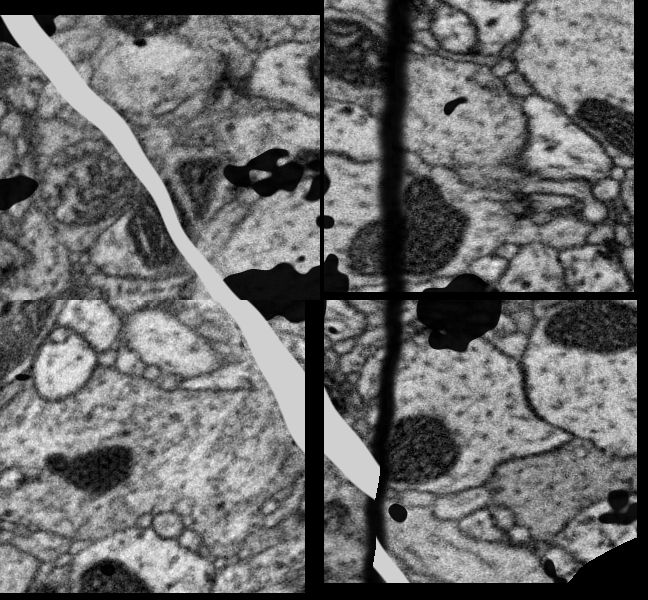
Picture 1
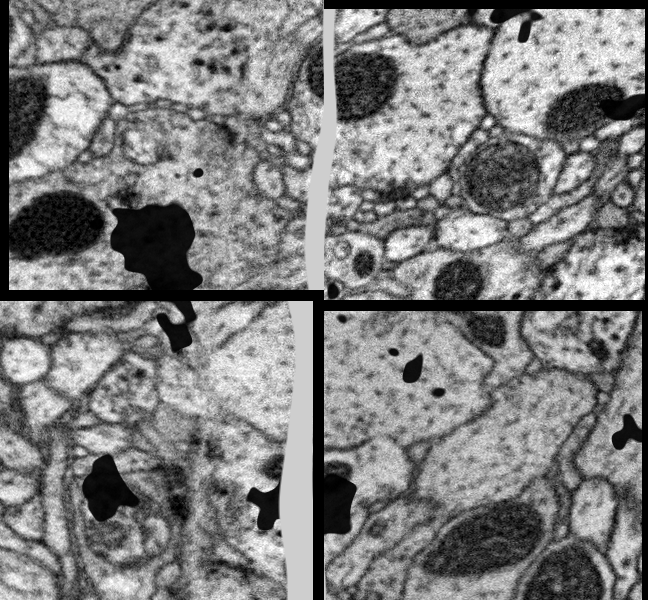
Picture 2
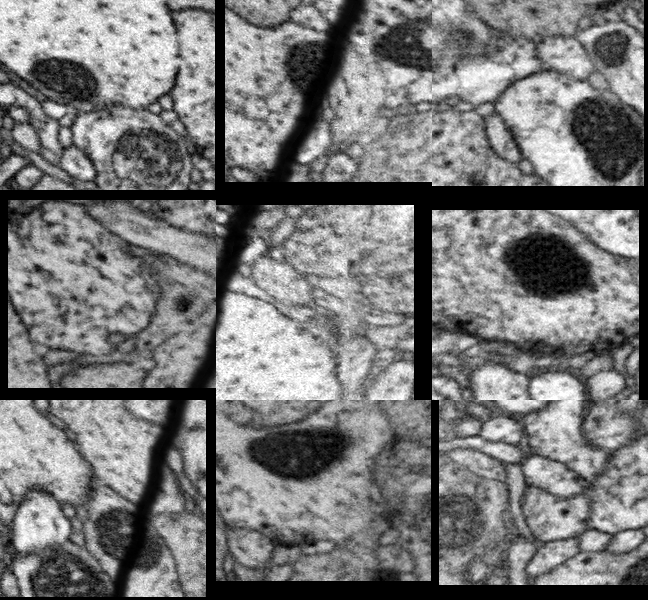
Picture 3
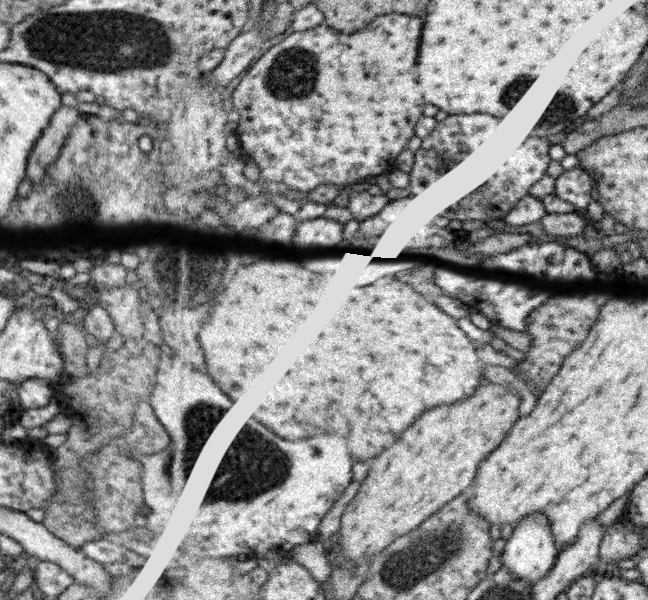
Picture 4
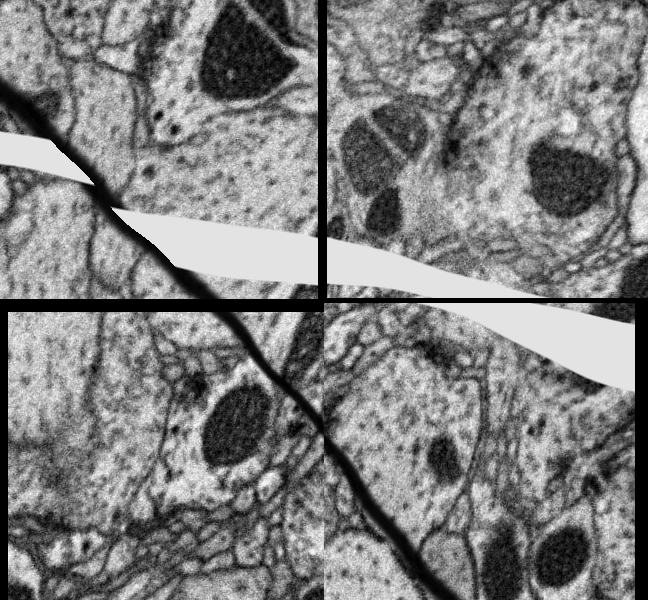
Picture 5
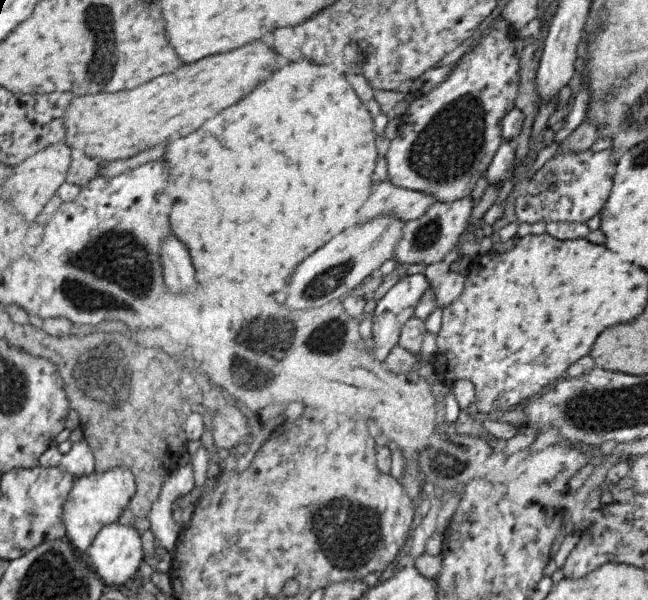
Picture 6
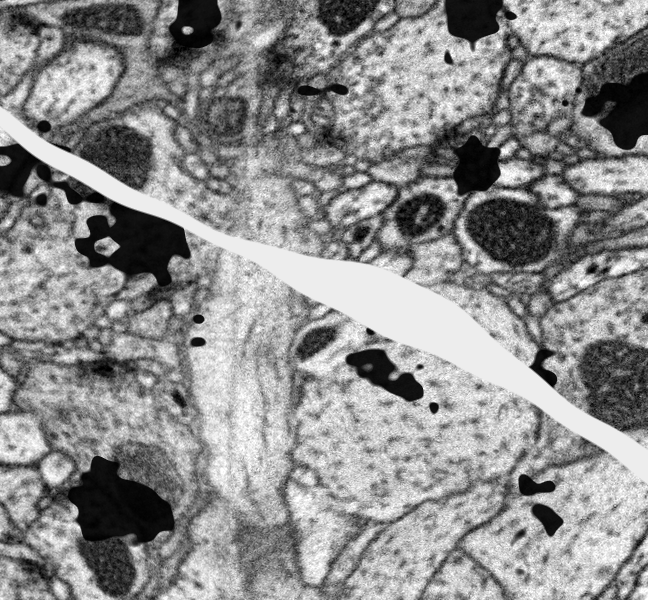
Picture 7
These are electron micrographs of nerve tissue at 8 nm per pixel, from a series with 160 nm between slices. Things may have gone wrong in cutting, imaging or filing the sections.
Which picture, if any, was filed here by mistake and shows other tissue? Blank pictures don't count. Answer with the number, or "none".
none

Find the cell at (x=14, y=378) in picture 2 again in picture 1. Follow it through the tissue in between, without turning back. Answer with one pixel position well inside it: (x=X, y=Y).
(x=62, y=365)

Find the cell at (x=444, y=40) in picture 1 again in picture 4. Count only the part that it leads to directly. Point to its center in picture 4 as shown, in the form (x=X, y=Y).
(x=531, y=552)

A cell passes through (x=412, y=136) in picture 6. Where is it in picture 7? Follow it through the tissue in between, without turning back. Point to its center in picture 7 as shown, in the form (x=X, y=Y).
(x=499, y=229)

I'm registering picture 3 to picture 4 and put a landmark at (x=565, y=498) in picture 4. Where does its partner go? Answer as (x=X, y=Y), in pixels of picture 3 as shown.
(x=13, y=499)

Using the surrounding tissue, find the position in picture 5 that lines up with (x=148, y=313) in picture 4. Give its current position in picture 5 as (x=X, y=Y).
(x=391, y=90)

